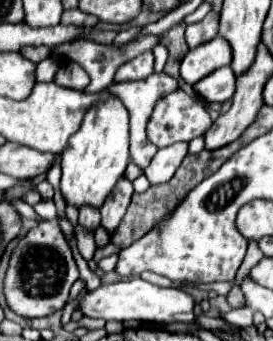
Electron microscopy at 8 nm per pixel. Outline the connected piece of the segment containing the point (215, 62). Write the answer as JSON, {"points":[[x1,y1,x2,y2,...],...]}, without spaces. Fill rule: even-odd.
{"points":[[221,37,207,41,195,49,189,49,185,59,181,61,181,79,189,85,195,85,199,79,207,77,219,67,231,63,231,47]]}

